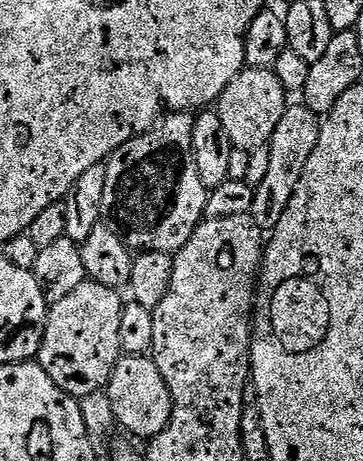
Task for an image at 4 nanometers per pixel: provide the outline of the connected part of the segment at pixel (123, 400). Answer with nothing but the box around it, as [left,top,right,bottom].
[106,355,172,439]

